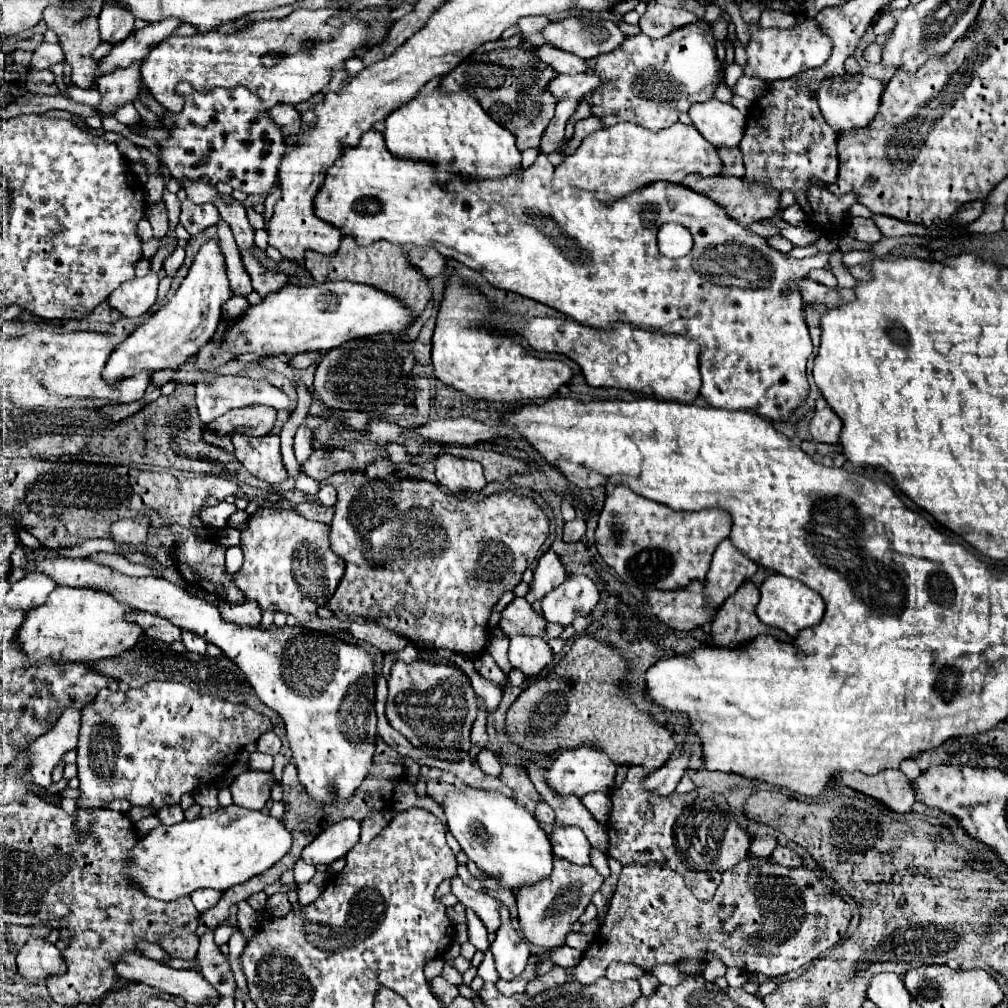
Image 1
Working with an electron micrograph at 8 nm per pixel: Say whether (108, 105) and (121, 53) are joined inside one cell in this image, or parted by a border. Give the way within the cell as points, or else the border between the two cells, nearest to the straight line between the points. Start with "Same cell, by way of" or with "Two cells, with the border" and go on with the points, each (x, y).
Two cells, with the border (96, 78), (101, 78), (102, 76), (105, 76), (107, 73), (112, 73), (119, 69), (129, 68), (132, 64), (134, 64), (134, 62), (142, 61)

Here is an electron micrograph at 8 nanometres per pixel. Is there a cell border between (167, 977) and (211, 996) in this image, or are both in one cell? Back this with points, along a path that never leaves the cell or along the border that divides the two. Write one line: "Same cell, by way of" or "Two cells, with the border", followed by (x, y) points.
Same cell, by way of (190, 985)

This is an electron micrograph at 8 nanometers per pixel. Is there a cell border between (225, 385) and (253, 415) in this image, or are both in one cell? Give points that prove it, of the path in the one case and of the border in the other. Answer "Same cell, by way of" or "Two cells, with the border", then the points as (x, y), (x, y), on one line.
Two cells, with the border (205, 425), (223, 416), (226, 412), (251, 405), (271, 406), (279, 412)

